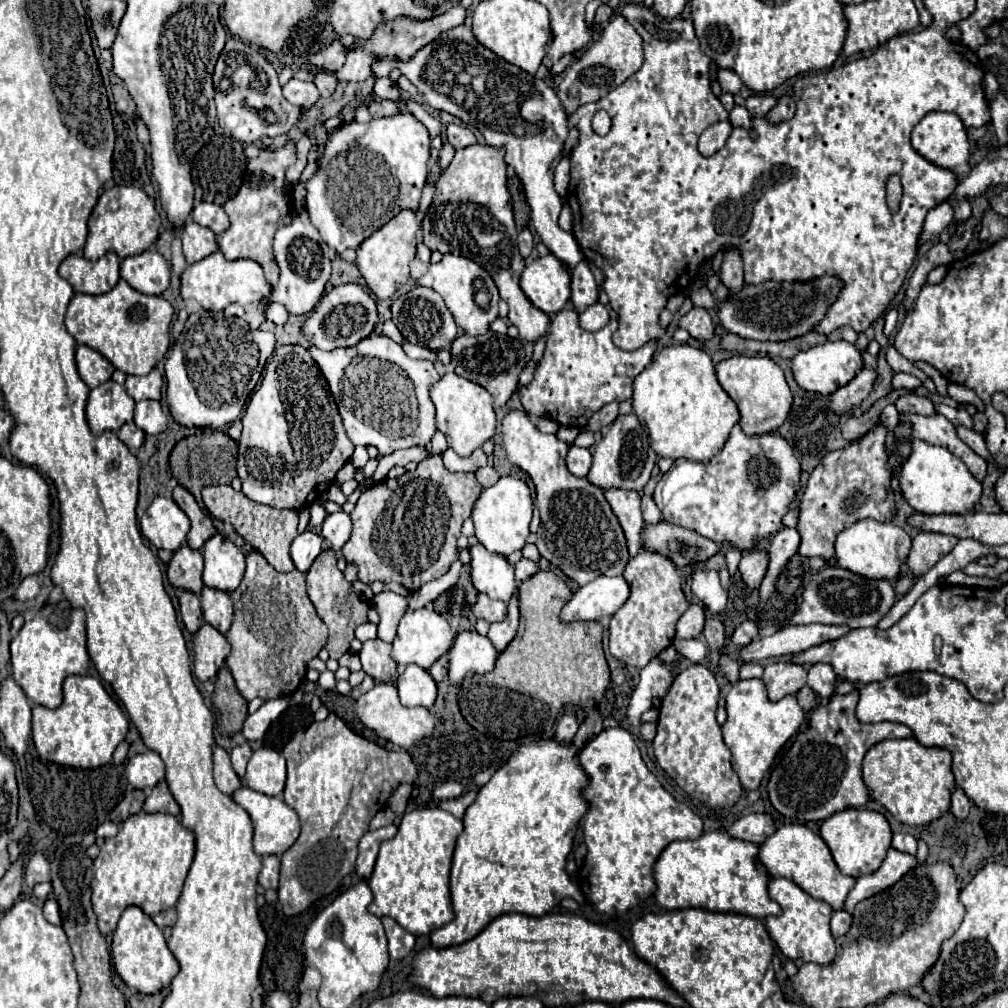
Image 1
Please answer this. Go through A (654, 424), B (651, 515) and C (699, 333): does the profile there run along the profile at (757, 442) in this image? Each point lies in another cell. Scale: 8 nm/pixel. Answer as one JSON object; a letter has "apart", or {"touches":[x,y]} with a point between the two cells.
{"A":{"touches":[722,446]},"B":{"touches":[658,508]},"C":"apart"}

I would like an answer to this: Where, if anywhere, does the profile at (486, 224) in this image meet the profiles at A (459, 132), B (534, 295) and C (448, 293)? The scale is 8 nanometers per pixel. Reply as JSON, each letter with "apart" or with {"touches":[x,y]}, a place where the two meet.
{"A":{"touches":[466,146]},"B":{"touches":[527,297]},"C":{"touches":[480,267]}}

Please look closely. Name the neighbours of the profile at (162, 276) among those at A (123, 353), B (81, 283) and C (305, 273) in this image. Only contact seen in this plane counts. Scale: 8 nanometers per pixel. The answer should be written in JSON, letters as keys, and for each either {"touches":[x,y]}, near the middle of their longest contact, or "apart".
{"A":{"touches":[138,291]},"B":{"touches":[119,269]},"C":"apart"}

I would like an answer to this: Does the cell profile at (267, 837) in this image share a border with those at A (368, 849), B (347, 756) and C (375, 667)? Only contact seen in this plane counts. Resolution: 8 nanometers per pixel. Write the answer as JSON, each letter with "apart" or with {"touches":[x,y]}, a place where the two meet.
{"A":"apart","B":{"touches":[299,823]},"C":"apart"}

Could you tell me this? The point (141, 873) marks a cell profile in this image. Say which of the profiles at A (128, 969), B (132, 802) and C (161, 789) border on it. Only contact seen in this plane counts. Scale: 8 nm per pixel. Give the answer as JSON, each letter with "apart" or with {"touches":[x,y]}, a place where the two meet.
{"A":{"touches":[128,907]},"B":{"touches":[128,816]},"C":{"touches":[161,812]}}

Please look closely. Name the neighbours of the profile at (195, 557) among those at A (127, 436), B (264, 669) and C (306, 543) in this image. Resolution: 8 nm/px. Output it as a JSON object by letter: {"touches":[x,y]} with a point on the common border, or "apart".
{"A":"apart","B":"apart","C":"apart"}

